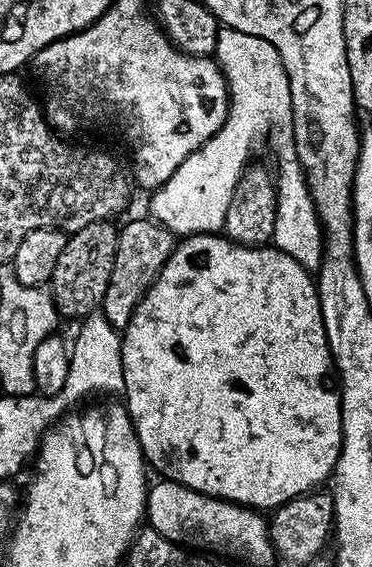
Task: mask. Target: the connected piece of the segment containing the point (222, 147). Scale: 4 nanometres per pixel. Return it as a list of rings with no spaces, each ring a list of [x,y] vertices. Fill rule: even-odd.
[[[223,28],[220,29],[217,36],[217,48],[213,58],[218,62],[219,69],[223,71],[223,78],[227,82],[229,95],[227,122],[206,144],[197,148],[197,152],[193,152],[185,160],[181,160],[181,164],[173,172],[173,176],[169,176],[169,180],[165,180],[165,184],[150,195],[150,198],[152,197],[150,217],[154,221],[160,222],[176,236],[216,233],[225,220],[229,200],[233,200],[237,180],[241,180],[244,170],[252,161],[251,153],[261,149],[263,142],[267,142],[272,156],[279,161],[279,174],[277,170],[274,175],[275,236],[273,245],[276,250],[293,256],[293,260],[297,260],[297,264],[301,264],[306,270],[318,271],[319,263],[323,260],[323,227],[319,225],[319,218],[315,215],[315,205],[295,151],[291,93],[287,73],[281,64],[281,56],[277,52],[277,48],[273,48],[273,44],[269,44],[269,40],[261,40],[261,36],[249,36],[246,32]]]

